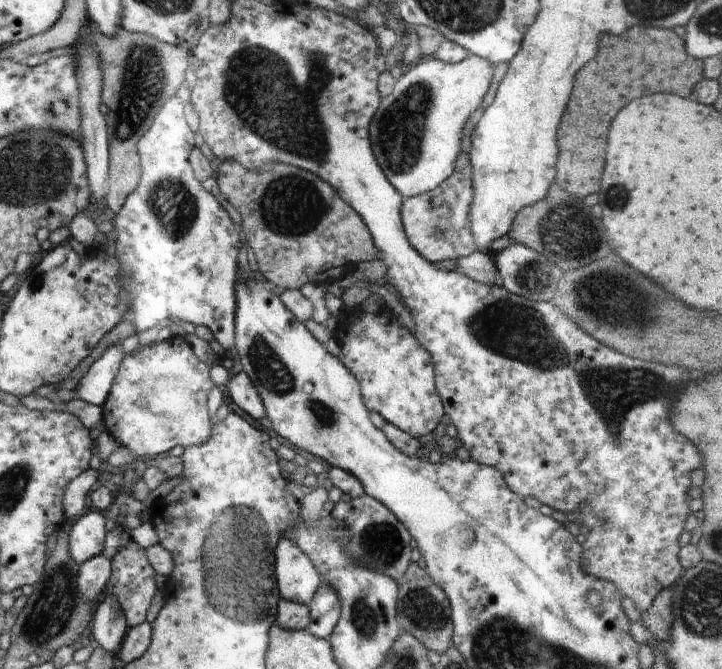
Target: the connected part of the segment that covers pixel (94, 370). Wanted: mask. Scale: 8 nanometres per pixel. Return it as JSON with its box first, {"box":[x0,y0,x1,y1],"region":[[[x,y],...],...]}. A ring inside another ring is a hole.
{"box":[74,342,125,407],"region":[[[122,342],[116,343],[104,355],[90,365],[90,369],[78,382],[74,382],[76,399],[101,407],[110,394],[116,373],[125,357]]]}

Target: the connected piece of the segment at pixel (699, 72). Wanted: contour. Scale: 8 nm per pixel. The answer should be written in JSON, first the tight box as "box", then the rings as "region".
{"box":[555,27,704,196],"region":[[[634,27],[624,30],[618,36],[600,34],[596,56],[577,72],[570,100],[558,125],[560,152],[557,158],[555,181],[560,188],[574,196],[586,196],[590,192],[598,192],[602,168],[604,168],[608,126],[619,110],[638,97],[652,93],[672,93],[688,98],[693,86],[704,78],[703,67],[703,60],[694,59],[687,53],[685,39],[680,38],[673,29]]]}

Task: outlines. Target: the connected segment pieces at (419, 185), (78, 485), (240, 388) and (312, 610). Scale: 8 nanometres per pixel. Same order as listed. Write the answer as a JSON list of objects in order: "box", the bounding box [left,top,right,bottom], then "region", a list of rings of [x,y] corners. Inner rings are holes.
[{"box":[370,55,494,197],"region":[[[468,55],[457,63],[447,63],[435,57],[414,66],[410,72],[398,76],[394,90],[380,100],[380,106],[370,122],[370,144],[376,162],[384,170],[388,182],[403,196],[415,197],[416,195],[431,191],[442,186],[448,176],[452,176],[460,151],[462,127],[470,114],[480,108],[490,82],[494,65],[485,58]]]},{"box":[64,469,96,524],"region":[[[94,469],[85,470],[74,480],[71,480],[64,489],[64,512],[66,512],[71,524],[74,524],[84,514],[86,494],[94,489],[96,482]]]},{"box":[223,371,267,420],"region":[[[244,371],[230,378],[223,389],[226,392],[226,396],[229,396],[231,400],[236,402],[252,418],[260,420],[267,416],[259,394]]]},{"box":[306,583,341,639],"region":[[[322,583],[308,604],[310,622],[306,630],[321,639],[328,639],[341,615],[341,602],[337,590]]]}]

